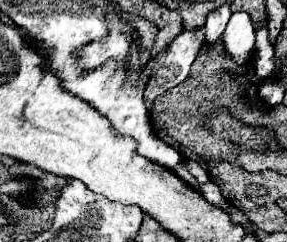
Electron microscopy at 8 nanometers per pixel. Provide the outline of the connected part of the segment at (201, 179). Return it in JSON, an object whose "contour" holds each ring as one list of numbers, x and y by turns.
{"contour":[[183,160,183,164,187,166,187,170,191,172,191,176,199,182,199,184,205,184,205,182,209,182,211,178,209,178,209,174,197,164,197,162,193,162,193,160]]}

